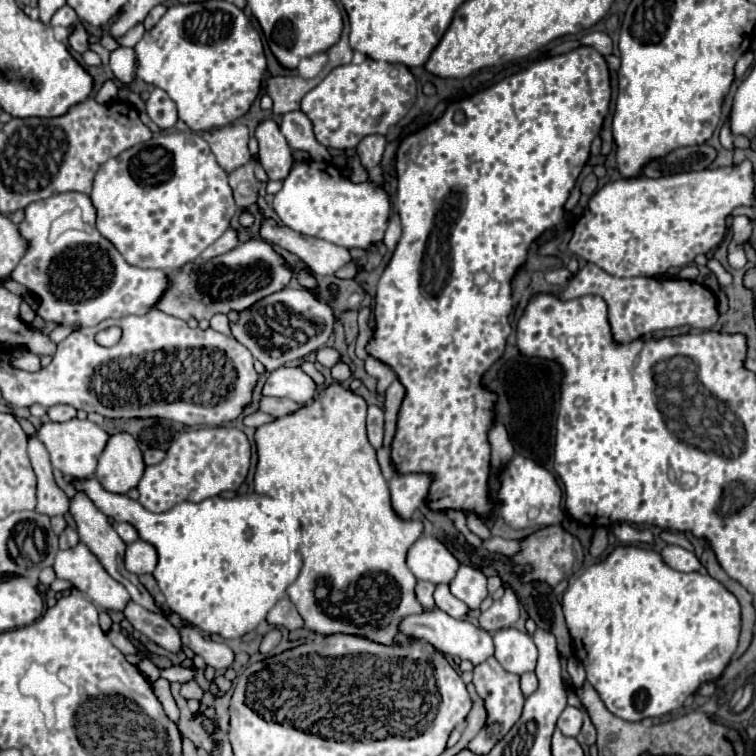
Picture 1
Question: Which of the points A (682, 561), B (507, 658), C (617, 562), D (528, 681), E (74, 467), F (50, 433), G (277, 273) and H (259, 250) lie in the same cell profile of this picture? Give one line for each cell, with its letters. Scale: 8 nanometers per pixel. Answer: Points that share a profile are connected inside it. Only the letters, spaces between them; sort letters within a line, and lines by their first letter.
A
B
C
D
E F
G H

